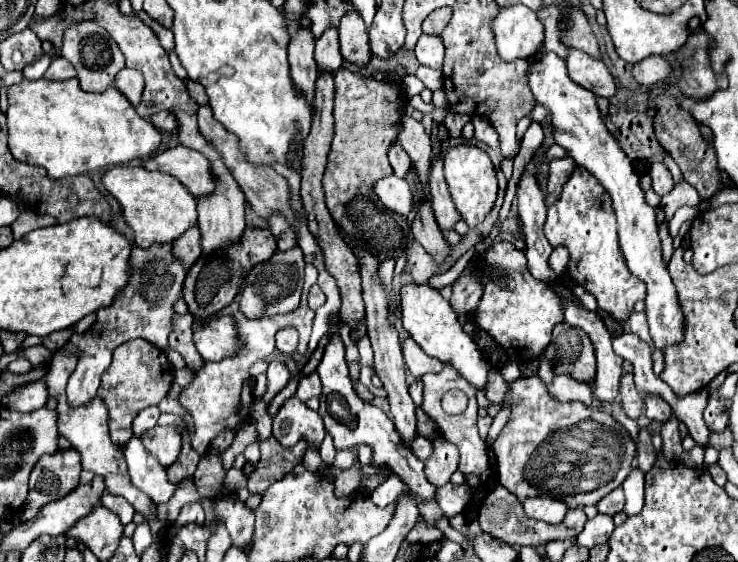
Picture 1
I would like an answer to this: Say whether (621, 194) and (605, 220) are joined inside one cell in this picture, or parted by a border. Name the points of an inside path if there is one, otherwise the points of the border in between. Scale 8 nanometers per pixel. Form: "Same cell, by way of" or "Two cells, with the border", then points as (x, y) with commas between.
Two cells, with the border (577, 166), (586, 168), (590, 174), (593, 174), (611, 196), (611, 203), (617, 216), (620, 250), (624, 254), (625, 263), (629, 270)

